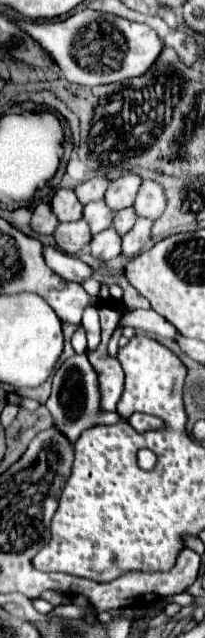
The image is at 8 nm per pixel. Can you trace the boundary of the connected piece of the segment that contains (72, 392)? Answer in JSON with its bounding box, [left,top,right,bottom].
[46,353,120,445]

